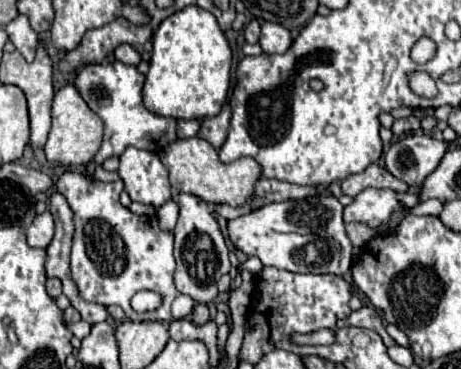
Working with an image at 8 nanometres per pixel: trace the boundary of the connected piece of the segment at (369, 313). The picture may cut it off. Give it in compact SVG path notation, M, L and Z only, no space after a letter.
M361 307L359 311L353 311L347 319L339 321L339 327L345 327L345 325L347 325L347 327L371 329L371 331L375 331L375 333L381 335L381 339L383 339L383 343L385 343L387 347L397 345L397 343L389 337L389 333L385 331L385 325L383 325L383 317L381 317L381 313L379 313L377 309L373 309L373 307Z

